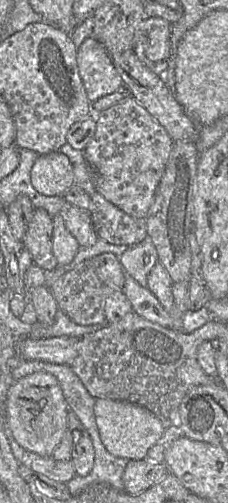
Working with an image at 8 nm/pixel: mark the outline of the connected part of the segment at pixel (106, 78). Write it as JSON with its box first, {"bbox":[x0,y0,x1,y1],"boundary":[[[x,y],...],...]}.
{"bbox":[77,36,123,103],"boundary":[[[93,36],[77,48],[77,65],[91,103],[116,92],[123,84],[109,52]]]}

